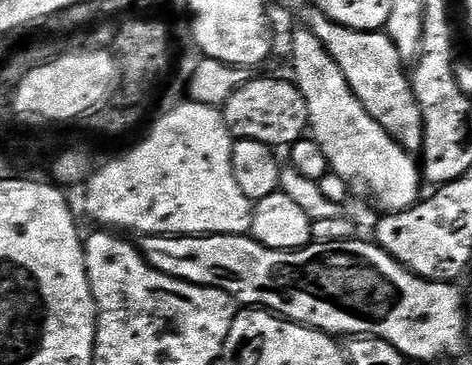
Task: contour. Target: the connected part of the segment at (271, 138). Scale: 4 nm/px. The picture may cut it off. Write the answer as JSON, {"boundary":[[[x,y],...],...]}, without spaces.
{"boundary":[[[269,76],[262,80],[251,78],[239,90],[235,90],[231,98],[227,98],[223,115],[236,139],[263,142],[275,150],[285,150],[309,132],[307,102],[297,85],[285,80],[272,80]]]}

